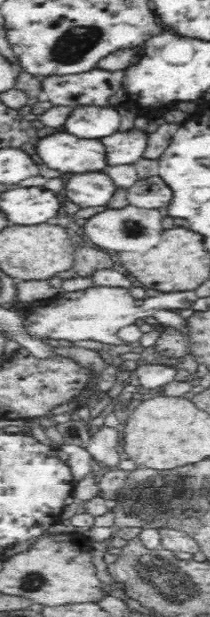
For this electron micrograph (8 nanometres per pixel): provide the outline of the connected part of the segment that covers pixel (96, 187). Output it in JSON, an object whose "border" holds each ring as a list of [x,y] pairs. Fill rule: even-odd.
{"border":[[[87,173],[73,175],[65,185],[69,201],[81,207],[105,205],[116,191],[113,181],[105,173]]]}

